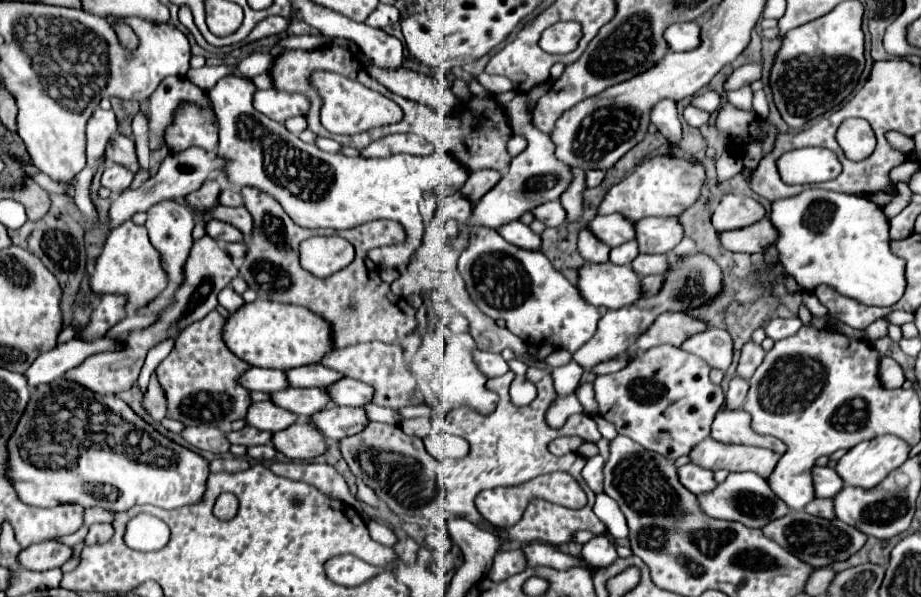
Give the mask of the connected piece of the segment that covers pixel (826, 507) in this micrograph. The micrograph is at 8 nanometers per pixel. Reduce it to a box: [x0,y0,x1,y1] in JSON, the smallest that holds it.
[805,498,833,518]

